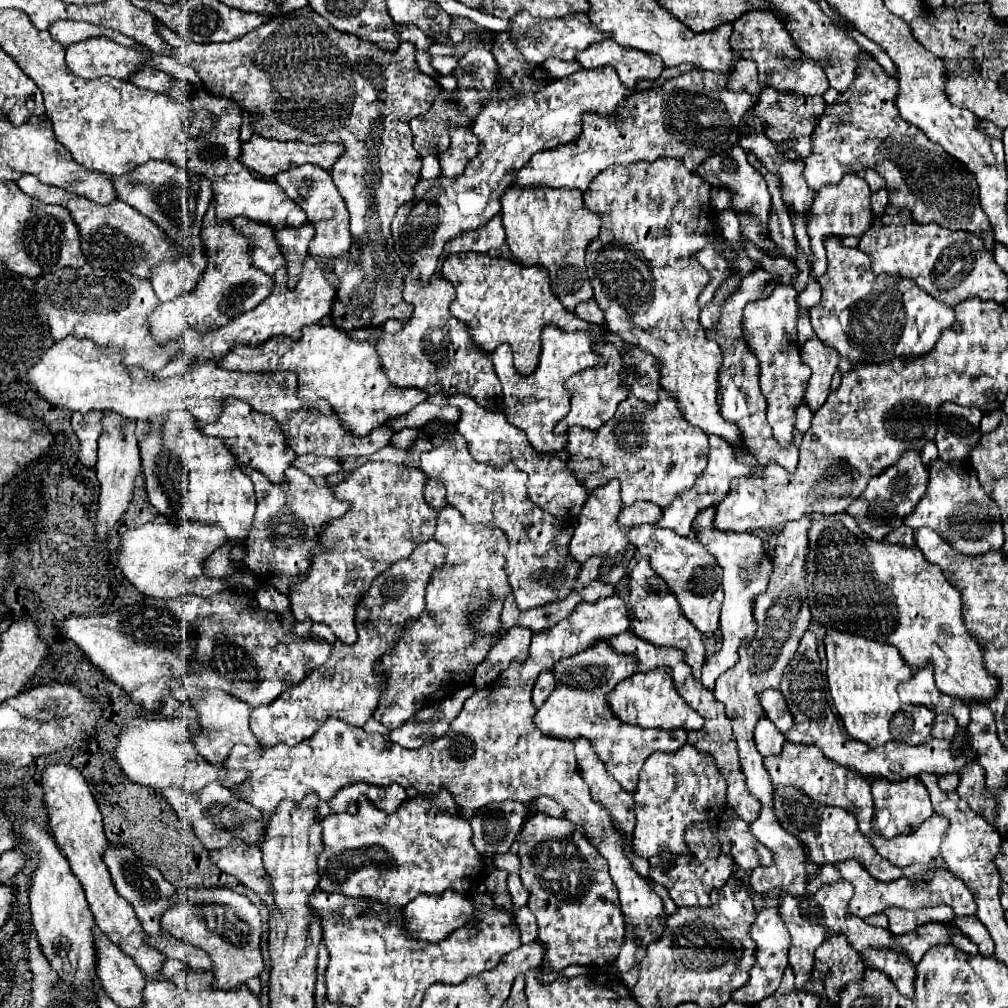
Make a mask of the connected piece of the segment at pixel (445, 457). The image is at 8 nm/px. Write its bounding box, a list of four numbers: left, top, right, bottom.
[420,435,578,609]

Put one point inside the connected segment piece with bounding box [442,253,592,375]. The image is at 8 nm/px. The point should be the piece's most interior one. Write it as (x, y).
(499, 301)

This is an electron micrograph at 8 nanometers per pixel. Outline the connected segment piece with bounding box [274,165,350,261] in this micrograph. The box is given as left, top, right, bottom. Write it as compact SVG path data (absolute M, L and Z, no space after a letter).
M300 165L294 169L288 169L284 173L278 173L276 183L280 185L280 189L292 199L296 201L302 211L308 215L308 221L314 225L316 235L310 241L310 255L324 261L330 257L342 257L342 253L346 253L346 249L350 249L350 231L348 231L348 213L346 213L346 205L332 181L332 175L324 169L318 169L316 165Z

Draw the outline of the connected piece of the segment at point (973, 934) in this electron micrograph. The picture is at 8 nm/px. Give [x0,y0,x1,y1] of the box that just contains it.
[956,917,994,957]

